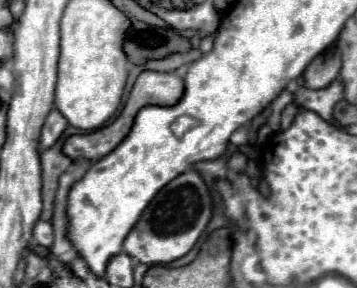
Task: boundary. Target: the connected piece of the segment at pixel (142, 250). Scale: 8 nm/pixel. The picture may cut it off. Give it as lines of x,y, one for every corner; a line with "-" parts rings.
196,170
184,172
168,182
142,212
134,230
124,240
126,254
138,258
140,262
154,264
170,264
192,250
204,228
212,218
212,198
206,182

